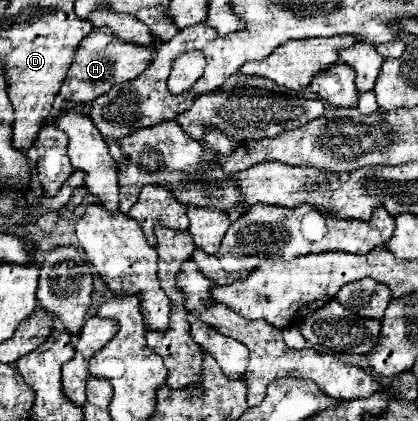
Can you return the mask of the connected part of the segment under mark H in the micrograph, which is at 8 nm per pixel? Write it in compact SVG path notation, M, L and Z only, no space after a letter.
M93 30L75 52L75 60L67 72L67 82L61 86L61 96L65 100L87 104L93 102L103 92L109 92L115 84L133 80L139 76L147 64L153 60L155 52L147 52L147 48L135 48L135 44L127 44L125 40L115 40L115 34L111 30Z

